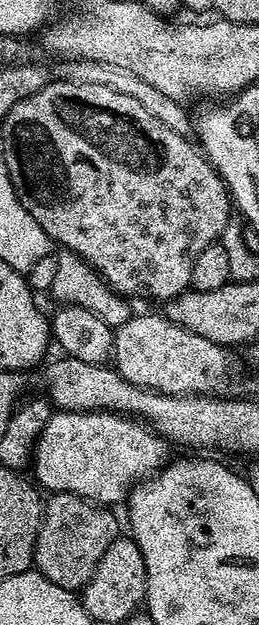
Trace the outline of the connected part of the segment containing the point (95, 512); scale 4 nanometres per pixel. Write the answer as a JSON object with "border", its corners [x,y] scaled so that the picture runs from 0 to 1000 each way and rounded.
{"border":[[[193,789],[174,797],[162,835],[131,877],[127,909],[216,939],[313,946],[355,926],[386,888],[463,858],[444,816],[332,802],[290,789]]]}

